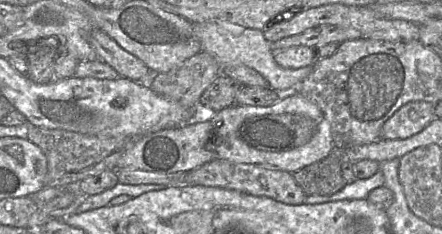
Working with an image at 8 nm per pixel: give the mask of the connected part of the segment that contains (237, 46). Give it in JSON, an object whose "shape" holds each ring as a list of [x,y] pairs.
{"shape":[[[208,22],[194,24],[194,33],[199,39],[202,51],[212,55],[219,64],[244,64],[259,72],[268,82],[269,87],[276,90],[296,89],[310,74],[312,65],[298,69],[287,69],[279,66],[274,59],[274,50],[261,30],[245,28],[228,22]]]}

